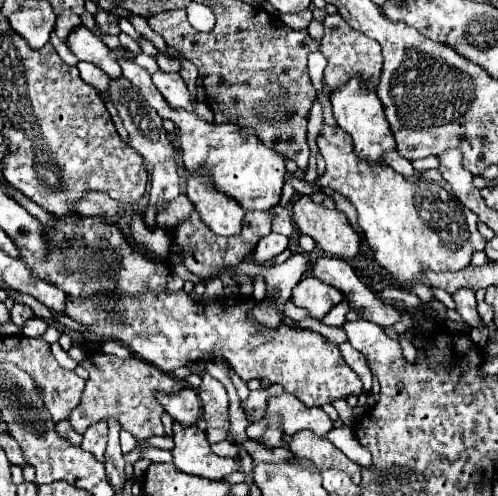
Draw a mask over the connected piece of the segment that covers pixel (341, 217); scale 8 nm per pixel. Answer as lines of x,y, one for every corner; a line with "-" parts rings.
301,196
293,204
293,220
323,252
343,258
359,254
359,236
341,210
329,210
323,204
315,204
311,196

